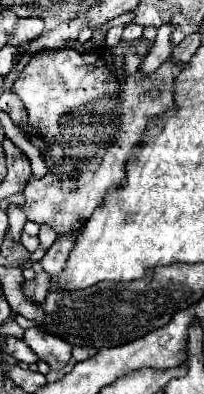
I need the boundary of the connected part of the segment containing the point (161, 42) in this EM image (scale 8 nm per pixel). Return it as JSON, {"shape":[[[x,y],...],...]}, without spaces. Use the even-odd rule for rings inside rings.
{"shape":[[[162,24],[162,26],[158,28],[156,44],[152,46],[150,54],[148,54],[146,60],[142,62],[142,64],[144,64],[144,66],[142,66],[144,72],[154,72],[154,70],[172,54],[172,48],[174,48],[174,46],[172,46],[172,40],[170,40],[172,32],[174,32],[172,24]]]}

